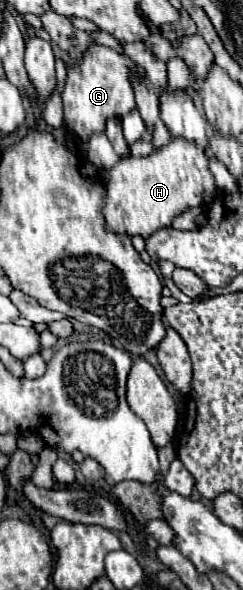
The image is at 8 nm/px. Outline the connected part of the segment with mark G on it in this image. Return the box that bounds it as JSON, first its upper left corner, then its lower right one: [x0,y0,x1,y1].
[62,45,144,141]

